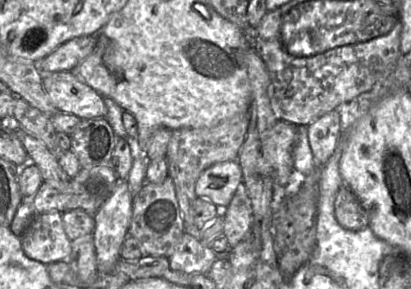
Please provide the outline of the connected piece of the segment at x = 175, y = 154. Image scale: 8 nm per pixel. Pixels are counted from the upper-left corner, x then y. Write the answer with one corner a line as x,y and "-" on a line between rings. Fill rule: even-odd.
250,107
247,112
224,120
212,127
181,128
172,131
166,153
168,176
172,178
174,183
186,233
193,236
198,235
198,230
194,224
192,207
194,200
197,198
195,194
197,178
203,170
213,164
237,159
240,148
244,142
249,117

